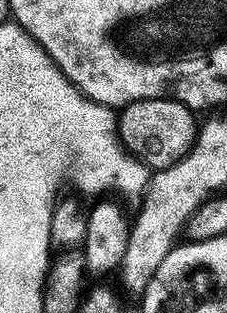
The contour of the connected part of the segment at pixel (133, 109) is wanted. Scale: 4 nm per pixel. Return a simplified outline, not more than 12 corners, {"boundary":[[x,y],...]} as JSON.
{"boundary":[[178,100],[120,109],[119,135],[150,169],[170,168],[197,139]]}

